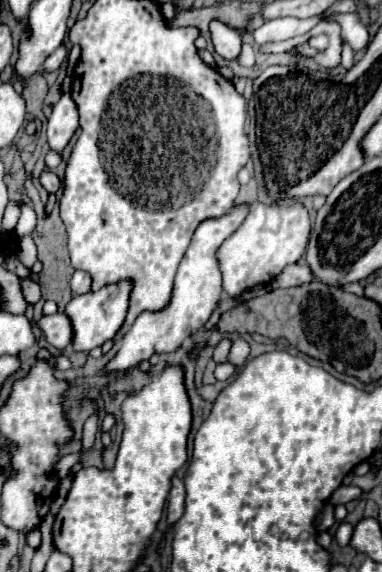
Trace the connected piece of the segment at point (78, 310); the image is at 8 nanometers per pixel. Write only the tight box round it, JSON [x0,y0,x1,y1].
[66,280,132,352]

